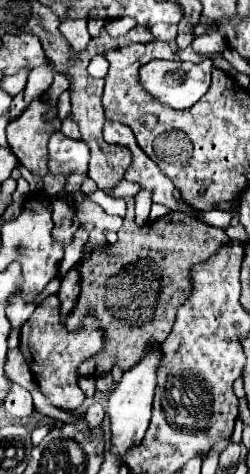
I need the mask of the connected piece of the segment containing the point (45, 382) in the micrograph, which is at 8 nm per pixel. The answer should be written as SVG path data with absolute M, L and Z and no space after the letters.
M51 295L41 301L35 313L21 327L21 351L33 371L35 381L39 383L41 393L59 409L75 411L83 405L85 393L77 385L77 367L101 351L103 331L99 323L89 315L83 327L75 333L69 333L59 321L59 301L57 295Z

